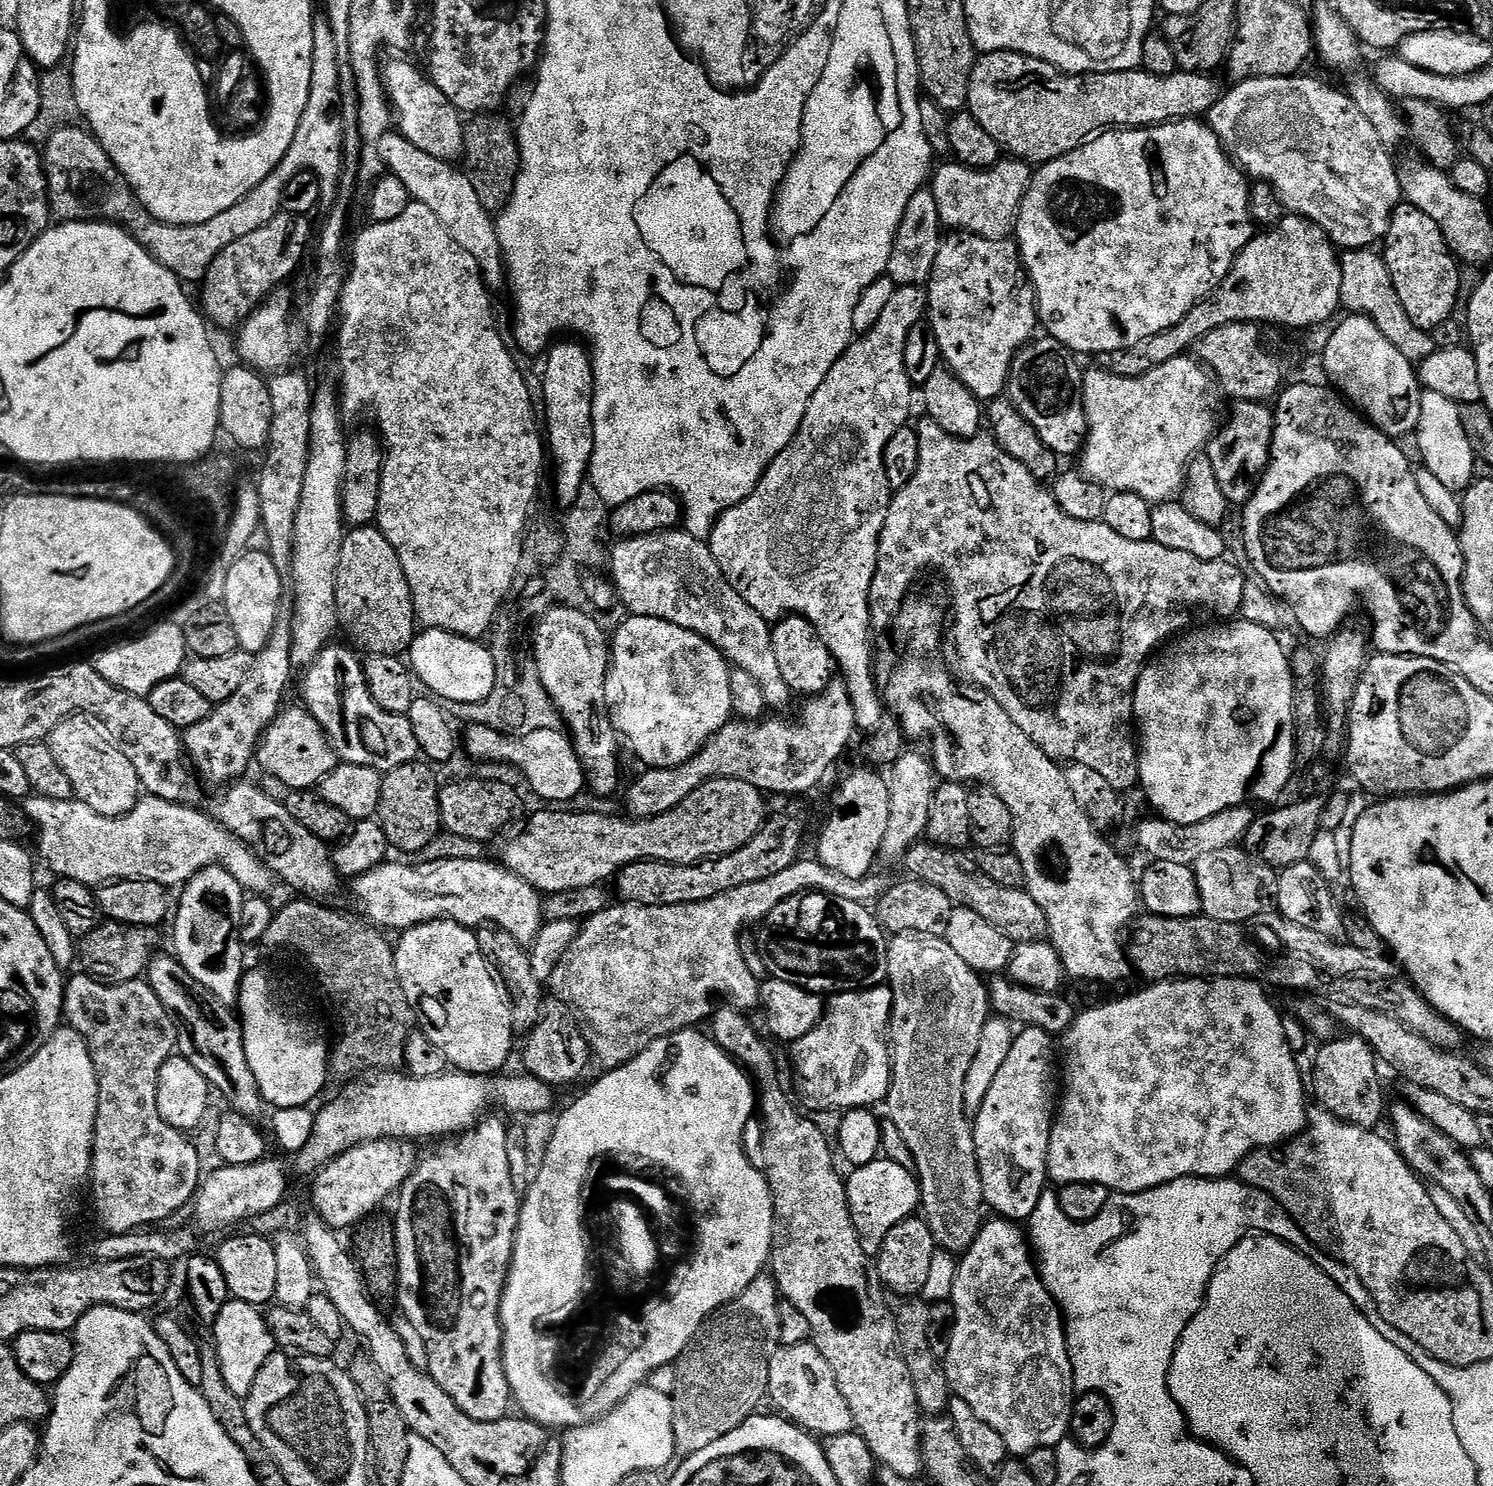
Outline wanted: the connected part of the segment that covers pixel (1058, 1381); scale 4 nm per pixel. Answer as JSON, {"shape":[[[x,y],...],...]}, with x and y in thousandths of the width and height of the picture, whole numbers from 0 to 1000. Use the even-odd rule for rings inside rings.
{"shape":[[[664,820],[664,822],[660,823],[656,829],[652,833],[652,836],[649,838],[648,842],[642,846],[640,851],[640,859],[638,863],[638,871],[636,877],[638,878],[638,890],[635,897],[635,910],[631,914],[632,927],[635,929],[635,933],[638,939],[644,941],[660,960],[663,960],[671,968],[671,970],[674,973],[676,978],[678,980],[685,981],[693,974],[704,974],[709,972],[710,968],[715,966],[715,954],[717,950],[717,939],[715,934],[719,933],[718,931],[718,917],[715,913],[715,900],[713,898],[713,891],[710,885],[710,882],[707,879],[707,875],[702,870],[699,861],[695,858],[695,855],[693,851],[692,846],[690,845],[689,838],[687,836],[687,831],[683,829],[680,823],[672,820]],[[697,931],[707,931],[707,939],[699,939],[697,937]]]}

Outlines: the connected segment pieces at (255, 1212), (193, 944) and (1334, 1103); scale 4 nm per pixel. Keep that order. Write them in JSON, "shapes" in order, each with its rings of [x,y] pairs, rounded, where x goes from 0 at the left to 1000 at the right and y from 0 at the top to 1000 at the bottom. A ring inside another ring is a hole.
{"shapes":[[[[177,779],[170,782],[167,785],[157,785],[156,783],[150,783],[146,787],[139,789],[136,792],[135,796],[131,800],[130,806],[130,813],[131,810],[131,818],[130,816],[130,821],[132,821],[137,826],[153,826],[155,824],[159,824],[162,821],[168,822],[172,818],[183,816],[191,810],[190,804],[193,802],[193,789],[185,781]]],[[[143,583],[136,584],[129,592],[123,596],[121,612],[117,612],[118,628],[115,633],[118,635],[117,643],[121,649],[143,672],[153,677],[161,672],[161,662],[165,653],[163,649],[164,636],[159,629],[159,615],[162,615],[162,607],[165,599],[151,585]]],[[[898,696],[894,699],[890,699],[881,708],[881,711],[879,713],[879,729],[877,727],[877,738],[881,740],[881,742],[890,748],[895,754],[900,756],[909,756],[911,759],[918,760],[921,755],[923,748],[919,744],[919,726],[922,724],[923,714],[922,710],[919,709],[919,705],[911,697],[905,696]]]]}

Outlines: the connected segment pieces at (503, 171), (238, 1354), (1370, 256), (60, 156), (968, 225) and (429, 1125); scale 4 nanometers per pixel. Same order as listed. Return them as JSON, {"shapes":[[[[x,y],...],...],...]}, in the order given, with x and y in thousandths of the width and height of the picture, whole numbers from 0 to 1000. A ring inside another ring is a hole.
{"shapes":[[[[319,77],[313,81],[309,106],[309,115],[315,120],[315,125],[317,125],[317,129],[320,131],[323,139],[330,144],[334,143],[340,133],[343,131],[346,116],[348,115],[348,98],[346,90],[344,88],[344,84],[342,86],[336,79],[332,77],[335,77]]],[[[153,874],[149,879],[148,884],[143,890],[143,894],[145,894],[143,897],[145,913],[149,919],[149,927],[151,927],[151,933],[154,933],[154,935],[157,935],[158,939],[165,940],[169,937],[170,927],[173,927],[173,922],[175,922],[175,919],[186,907],[180,894],[177,884],[172,878]]],[[[920,168],[901,169],[897,174],[898,179],[898,203],[904,211],[915,212],[923,219],[923,222],[928,226],[929,229],[940,241],[946,245],[950,244],[961,236],[960,225],[953,221],[947,220],[944,212],[939,207],[933,188],[926,173]]],[[[219,12],[210,13],[210,17],[210,36],[209,37],[209,46],[208,47],[208,63],[205,66],[205,74],[202,74],[202,79],[200,82],[200,87],[197,87],[197,96],[194,96],[194,101],[192,101],[192,106],[186,109],[186,112],[162,136],[154,139],[154,141],[149,141],[141,149],[135,149],[130,152],[119,152],[119,151],[110,151],[104,148],[98,141],[94,138],[89,129],[84,122],[76,109],[71,104],[70,99],[66,97],[61,88],[54,85],[48,85],[39,87],[28,100],[29,108],[29,118],[32,121],[32,139],[34,145],[40,149],[47,148],[69,148],[71,151],[80,151],[99,169],[103,174],[111,182],[114,182],[121,190],[126,188],[136,189],[140,179],[151,168],[151,166],[159,163],[159,160],[165,160],[165,157],[178,152],[181,147],[184,147],[189,142],[188,137],[189,131],[192,128],[192,122],[203,116],[210,116],[214,123],[214,137],[222,139],[226,137],[226,127],[228,126],[228,116],[230,114],[230,84],[226,77],[227,54],[229,36],[224,28],[224,23],[221,20],[221,15]]],[[[671,106],[665,113],[648,113],[636,109],[629,113],[630,111],[624,119],[623,129],[628,139],[630,151],[636,151],[638,153],[636,154],[650,156],[661,162],[674,162],[680,157],[683,137],[693,118],[687,108]]],[[[268,720],[247,721],[242,727],[236,727],[214,749],[211,749],[209,762],[201,775],[198,776],[198,786],[211,790],[225,778],[246,767],[282,769],[286,764],[313,762],[322,756],[329,743],[336,746],[332,746],[336,749],[344,748],[346,751],[362,751],[369,747],[370,731],[353,723],[338,723],[318,724],[298,720],[291,725],[280,725]]]]}

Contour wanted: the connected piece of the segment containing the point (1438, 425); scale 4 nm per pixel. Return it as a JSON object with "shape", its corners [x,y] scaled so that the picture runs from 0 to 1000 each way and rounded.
{"shape":[[[955,262],[952,264],[950,273],[947,294],[948,293],[953,314],[958,316],[958,319],[971,330],[974,332],[981,330],[987,324],[986,314],[988,314],[989,309],[984,295],[979,289],[977,273],[970,268],[967,268],[966,265]]]}

